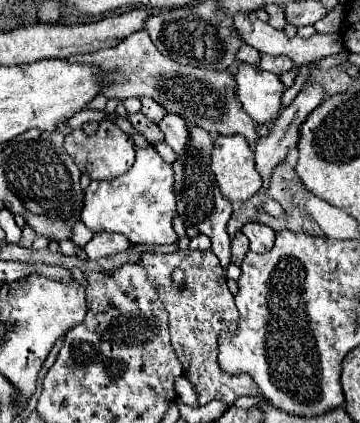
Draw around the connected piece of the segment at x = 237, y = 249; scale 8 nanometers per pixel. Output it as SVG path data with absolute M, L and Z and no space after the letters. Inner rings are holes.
M239 231L239 233L231 239L231 262L239 265L239 263L243 261L243 257L245 257L247 251L249 251L249 239Z

